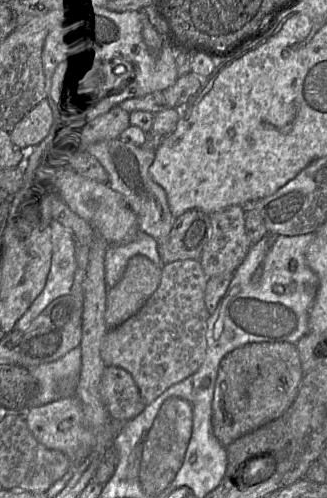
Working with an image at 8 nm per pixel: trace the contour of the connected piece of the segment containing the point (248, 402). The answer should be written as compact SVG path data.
M258 342L241 346L221 361L212 401L213 433L227 448L240 437L278 419L293 404L304 376L296 344Z

